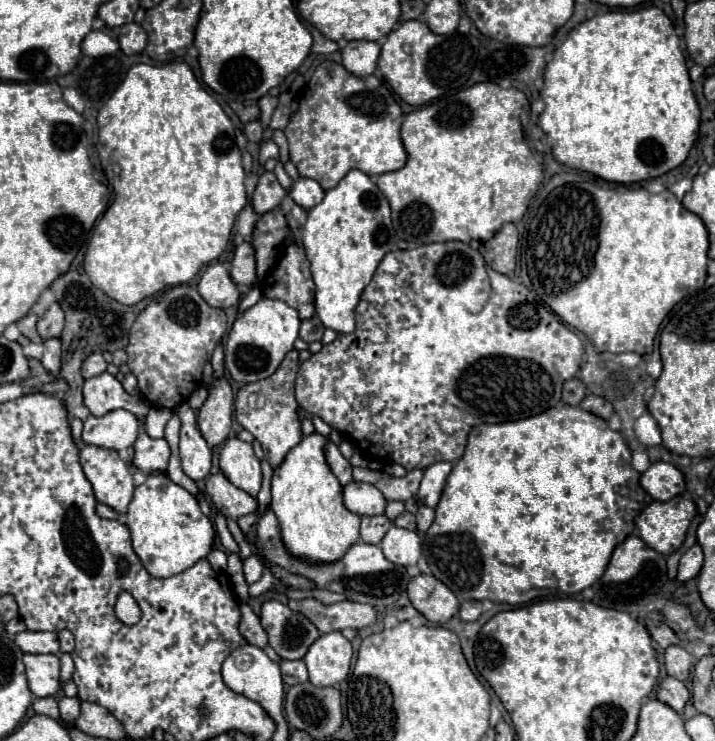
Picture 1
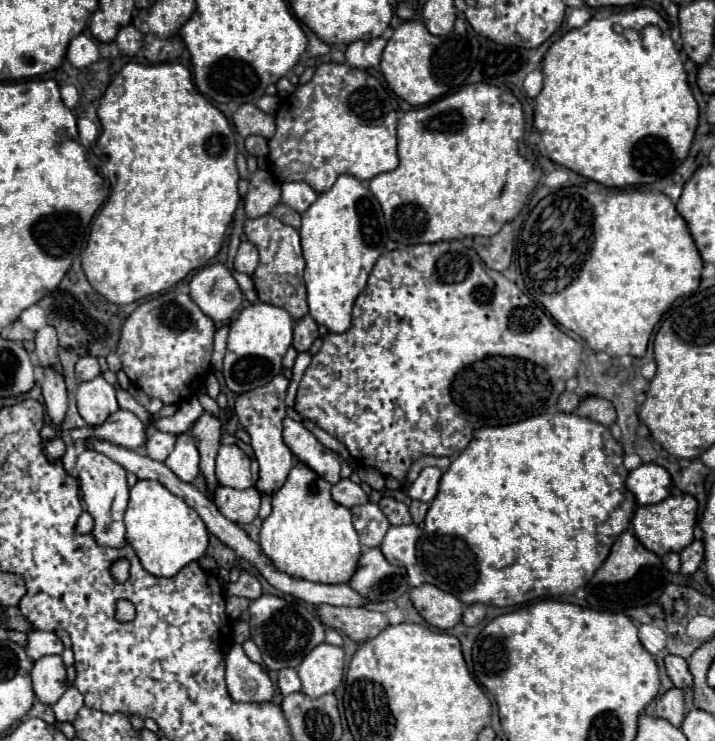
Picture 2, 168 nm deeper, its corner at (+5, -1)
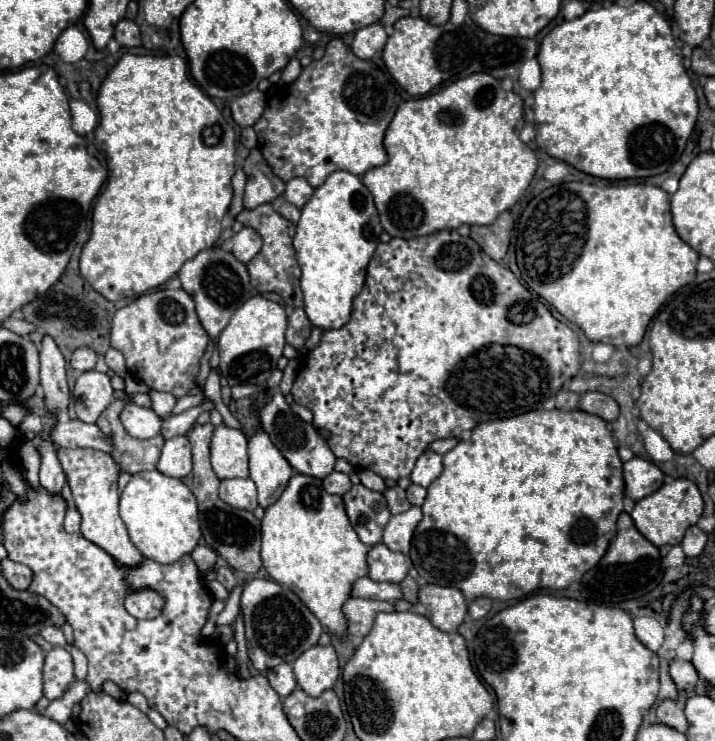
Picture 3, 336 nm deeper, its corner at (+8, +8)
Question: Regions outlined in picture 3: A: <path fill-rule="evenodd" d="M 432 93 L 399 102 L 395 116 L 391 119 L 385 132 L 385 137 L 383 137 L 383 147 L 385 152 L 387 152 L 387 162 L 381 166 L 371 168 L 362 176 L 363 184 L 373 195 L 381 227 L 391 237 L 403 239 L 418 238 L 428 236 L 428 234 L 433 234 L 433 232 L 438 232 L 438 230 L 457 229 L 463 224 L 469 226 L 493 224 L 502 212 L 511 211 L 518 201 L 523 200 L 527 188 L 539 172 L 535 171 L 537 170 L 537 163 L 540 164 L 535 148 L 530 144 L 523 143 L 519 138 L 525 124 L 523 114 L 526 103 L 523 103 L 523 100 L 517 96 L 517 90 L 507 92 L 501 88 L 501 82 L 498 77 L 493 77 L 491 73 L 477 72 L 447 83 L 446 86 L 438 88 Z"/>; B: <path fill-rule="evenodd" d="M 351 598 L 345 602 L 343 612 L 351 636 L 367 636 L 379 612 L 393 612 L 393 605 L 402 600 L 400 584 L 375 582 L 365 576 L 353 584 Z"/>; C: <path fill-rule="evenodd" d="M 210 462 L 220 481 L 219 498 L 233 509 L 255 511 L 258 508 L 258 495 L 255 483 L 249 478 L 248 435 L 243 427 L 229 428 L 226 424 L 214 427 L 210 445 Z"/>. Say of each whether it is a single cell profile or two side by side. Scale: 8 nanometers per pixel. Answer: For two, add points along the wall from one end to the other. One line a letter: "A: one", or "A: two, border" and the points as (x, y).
A: one
B: two, border (352, 597), (381, 599), (393, 604)
C: two, border (248, 478), (232, 477), (220, 481)

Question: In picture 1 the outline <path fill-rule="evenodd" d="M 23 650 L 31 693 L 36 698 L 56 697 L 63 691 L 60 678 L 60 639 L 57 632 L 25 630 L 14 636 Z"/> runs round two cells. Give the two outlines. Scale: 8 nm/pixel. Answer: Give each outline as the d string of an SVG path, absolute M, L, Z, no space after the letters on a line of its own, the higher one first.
M25 630L14 636L15 644L26 654L56 654L61 653L60 639L57 632Z
M24 653L23 662L28 686L34 697L56 697L62 693L58 655Z

